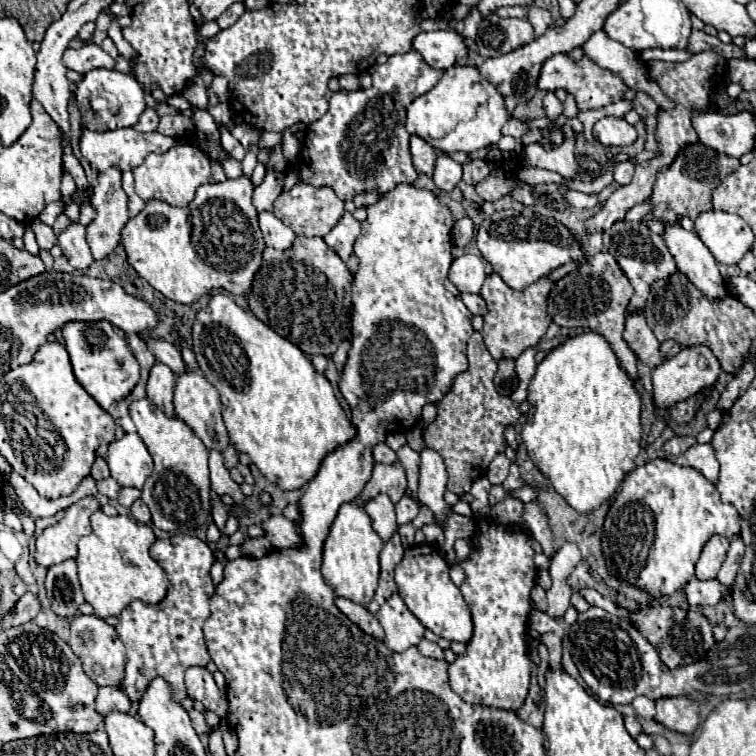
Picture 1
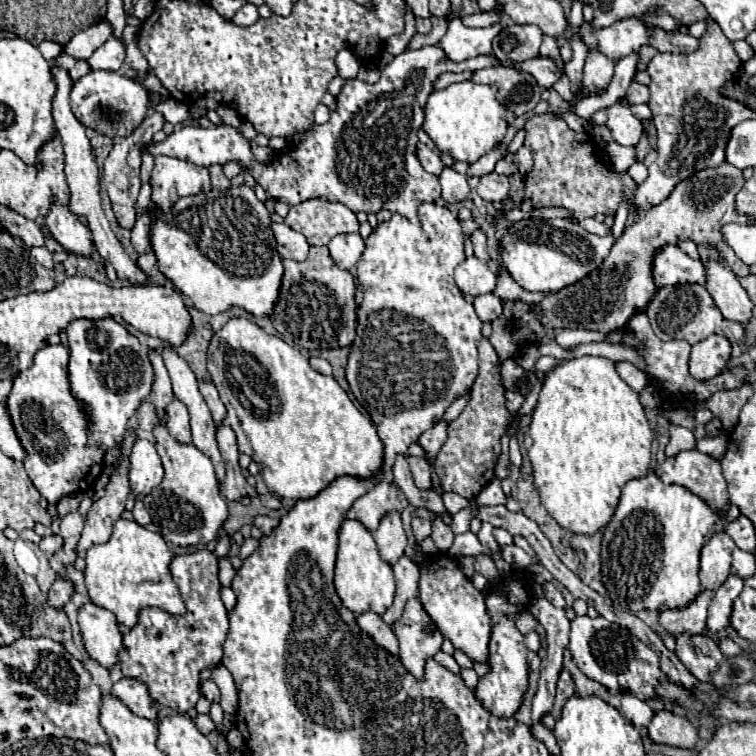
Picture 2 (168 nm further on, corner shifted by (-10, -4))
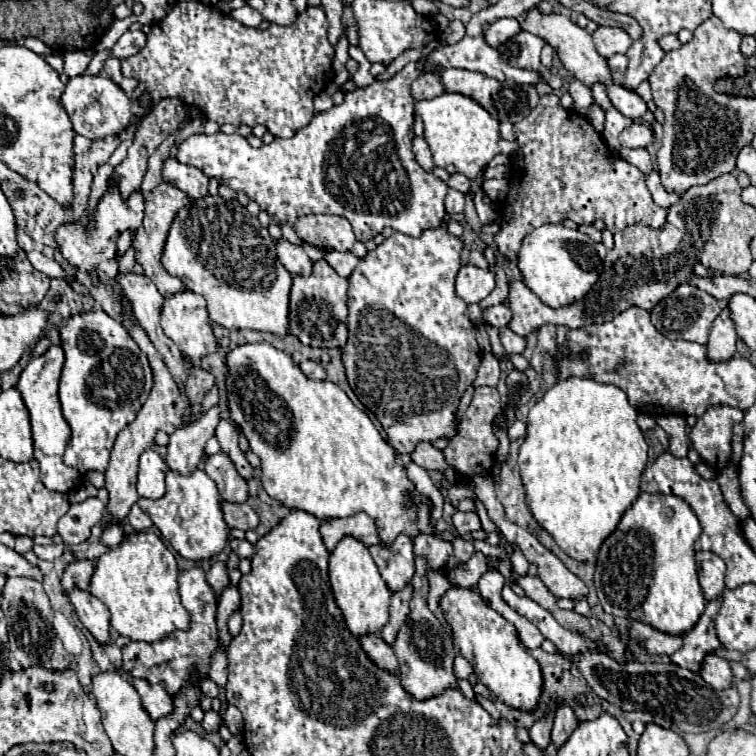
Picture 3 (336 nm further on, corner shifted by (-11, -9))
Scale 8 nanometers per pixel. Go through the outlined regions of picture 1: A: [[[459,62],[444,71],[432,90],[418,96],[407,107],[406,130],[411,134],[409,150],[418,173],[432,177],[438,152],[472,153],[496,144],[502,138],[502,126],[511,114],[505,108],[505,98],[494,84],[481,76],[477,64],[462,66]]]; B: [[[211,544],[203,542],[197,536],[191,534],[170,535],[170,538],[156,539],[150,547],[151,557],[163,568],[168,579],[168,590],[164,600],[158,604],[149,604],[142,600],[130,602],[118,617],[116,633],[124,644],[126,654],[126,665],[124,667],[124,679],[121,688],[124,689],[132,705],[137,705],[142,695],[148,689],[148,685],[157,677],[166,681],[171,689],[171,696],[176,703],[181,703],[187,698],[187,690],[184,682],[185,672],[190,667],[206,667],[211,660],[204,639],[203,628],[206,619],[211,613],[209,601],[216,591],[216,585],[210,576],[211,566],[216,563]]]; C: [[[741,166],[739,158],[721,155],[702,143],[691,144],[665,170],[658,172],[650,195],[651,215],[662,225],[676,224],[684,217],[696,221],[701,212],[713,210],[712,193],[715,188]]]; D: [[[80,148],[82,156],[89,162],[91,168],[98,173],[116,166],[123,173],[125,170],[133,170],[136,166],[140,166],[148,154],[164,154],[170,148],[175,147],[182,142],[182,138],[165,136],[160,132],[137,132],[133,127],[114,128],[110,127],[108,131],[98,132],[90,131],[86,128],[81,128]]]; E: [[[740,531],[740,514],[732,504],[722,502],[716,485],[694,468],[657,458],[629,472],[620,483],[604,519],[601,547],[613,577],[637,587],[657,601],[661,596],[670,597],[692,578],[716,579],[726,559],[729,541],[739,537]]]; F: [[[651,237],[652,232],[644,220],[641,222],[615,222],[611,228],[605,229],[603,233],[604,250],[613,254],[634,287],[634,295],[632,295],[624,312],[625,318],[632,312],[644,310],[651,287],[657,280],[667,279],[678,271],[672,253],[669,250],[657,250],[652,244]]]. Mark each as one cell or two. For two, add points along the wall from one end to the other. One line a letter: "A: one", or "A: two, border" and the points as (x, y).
A: two, border (411, 135), (419, 135), (438, 151)
B: one
C: one
D: one
E: two, border (729, 540), (723, 535), (716, 533), (703, 545), (694, 564), (695, 576)
F: one

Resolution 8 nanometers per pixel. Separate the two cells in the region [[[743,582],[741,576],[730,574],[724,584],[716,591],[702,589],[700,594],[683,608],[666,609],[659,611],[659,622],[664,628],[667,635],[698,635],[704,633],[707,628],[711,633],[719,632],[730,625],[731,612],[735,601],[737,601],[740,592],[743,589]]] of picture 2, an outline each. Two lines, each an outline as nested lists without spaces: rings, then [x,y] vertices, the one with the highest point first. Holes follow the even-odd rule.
[[[730,574],[724,584],[714,591],[705,624],[711,633],[719,632],[730,625],[733,605],[742,592],[743,582],[741,576]]]
[[[702,589],[700,594],[683,608],[659,611],[659,622],[667,635],[698,635],[704,633],[708,607],[714,591]]]

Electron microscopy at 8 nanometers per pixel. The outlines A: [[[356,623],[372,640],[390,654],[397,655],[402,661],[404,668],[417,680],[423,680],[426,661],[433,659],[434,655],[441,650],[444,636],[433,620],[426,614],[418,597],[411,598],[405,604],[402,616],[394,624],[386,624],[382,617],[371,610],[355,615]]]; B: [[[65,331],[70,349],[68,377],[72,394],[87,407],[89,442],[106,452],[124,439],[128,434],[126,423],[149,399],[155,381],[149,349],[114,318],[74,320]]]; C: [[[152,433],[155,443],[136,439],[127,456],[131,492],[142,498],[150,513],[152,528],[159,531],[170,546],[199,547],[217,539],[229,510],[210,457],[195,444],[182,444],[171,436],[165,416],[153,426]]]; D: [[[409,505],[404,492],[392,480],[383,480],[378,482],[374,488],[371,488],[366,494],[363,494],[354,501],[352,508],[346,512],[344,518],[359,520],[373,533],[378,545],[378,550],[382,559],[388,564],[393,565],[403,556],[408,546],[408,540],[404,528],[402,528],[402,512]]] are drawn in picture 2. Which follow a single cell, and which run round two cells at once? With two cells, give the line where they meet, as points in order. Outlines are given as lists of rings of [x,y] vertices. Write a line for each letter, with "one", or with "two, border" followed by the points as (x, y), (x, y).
A: two, border (391, 625), (391, 630), (398, 642), (397, 654)
B: one
C: two, border (155, 443), (154, 447), (160, 458), (163, 470), (162, 479), (151, 490), (140, 496)
D: two, border (399, 512), (397, 510), (388, 511), (379, 520), (373, 533)

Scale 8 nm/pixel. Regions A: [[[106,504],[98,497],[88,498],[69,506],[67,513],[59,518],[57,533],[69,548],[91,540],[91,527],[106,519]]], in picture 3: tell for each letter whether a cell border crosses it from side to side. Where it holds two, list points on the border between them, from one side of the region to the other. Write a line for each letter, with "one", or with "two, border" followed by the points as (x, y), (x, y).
A: one

